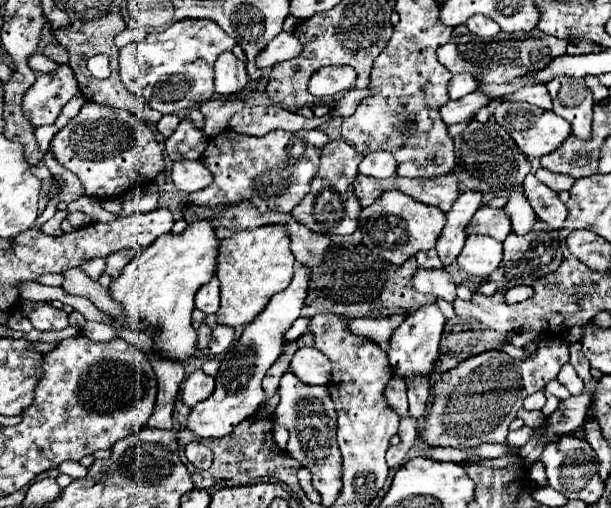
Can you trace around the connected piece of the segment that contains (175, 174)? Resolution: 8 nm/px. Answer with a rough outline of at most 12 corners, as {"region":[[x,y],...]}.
{"region":[[175,161],[171,179],[185,193],[213,183],[201,161]]}

